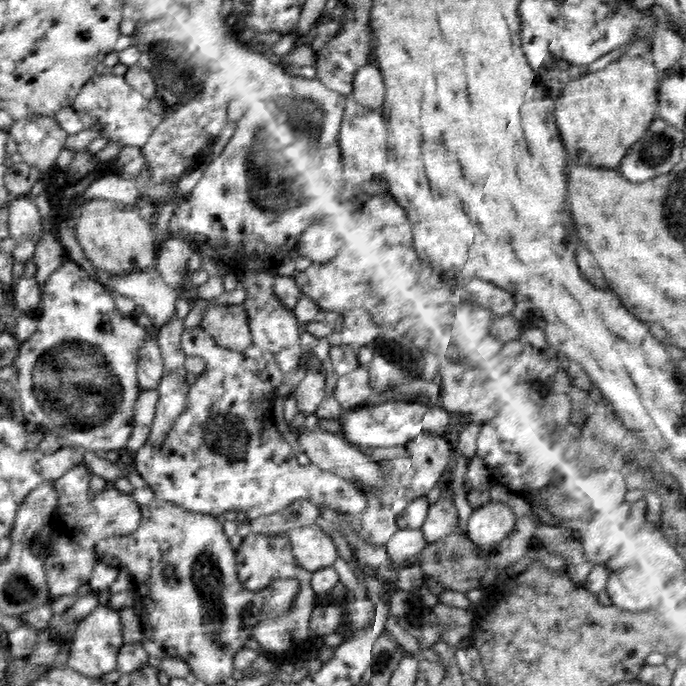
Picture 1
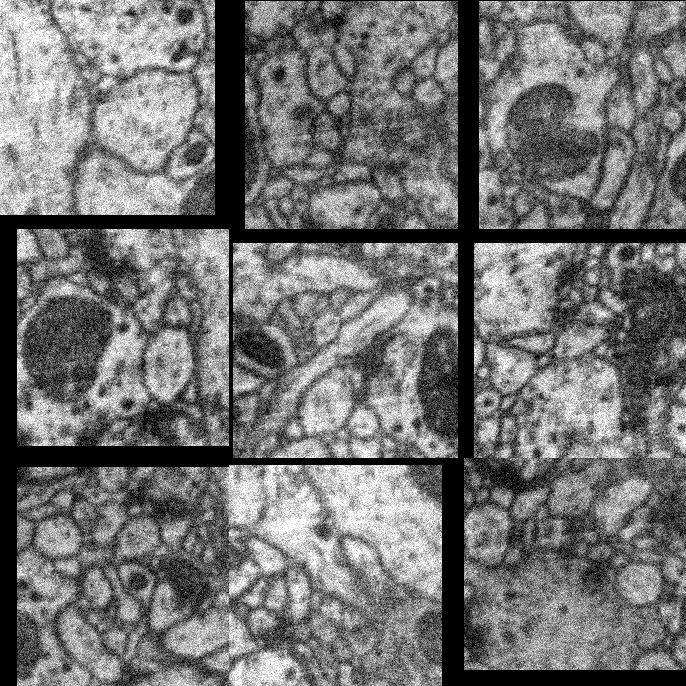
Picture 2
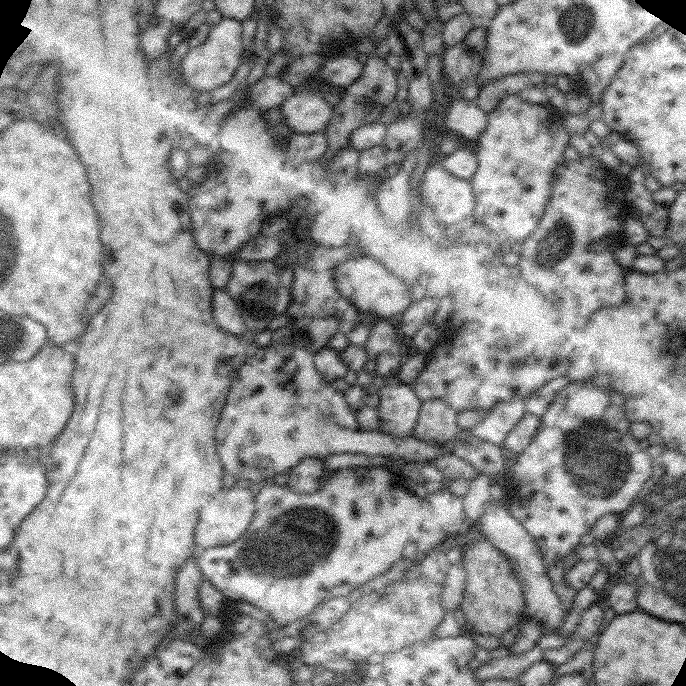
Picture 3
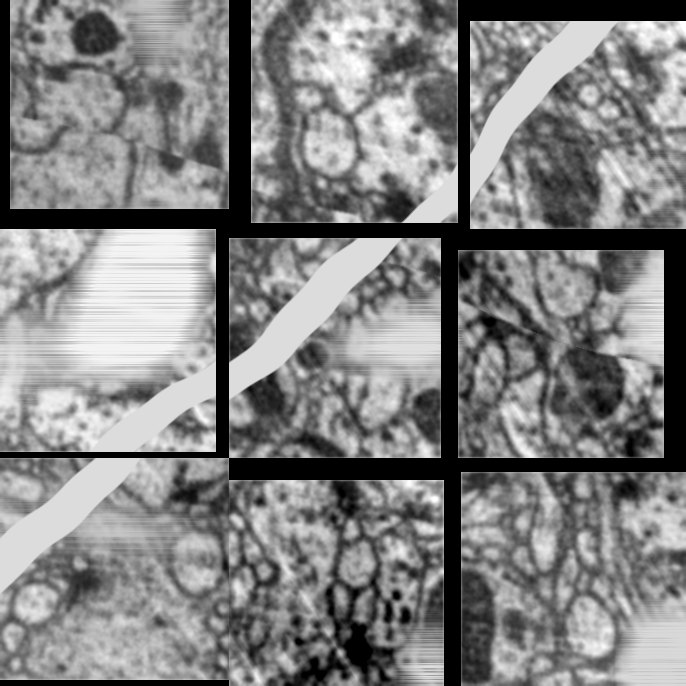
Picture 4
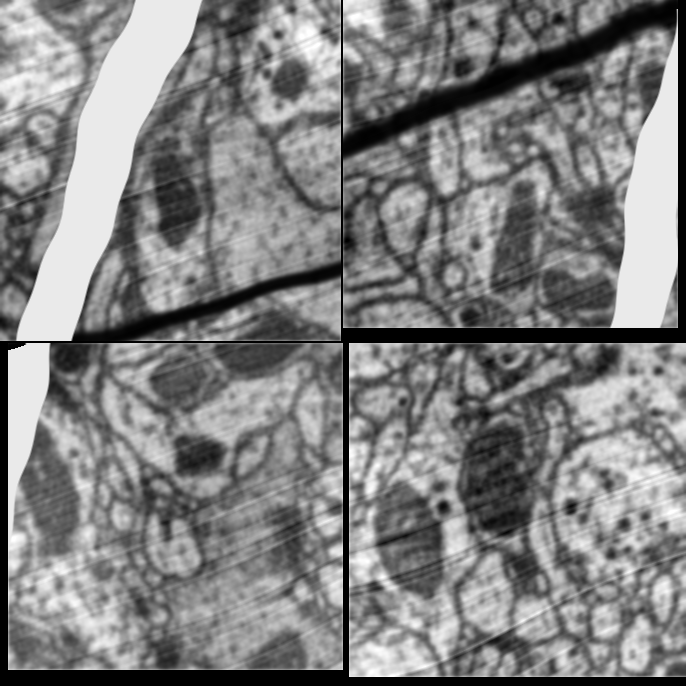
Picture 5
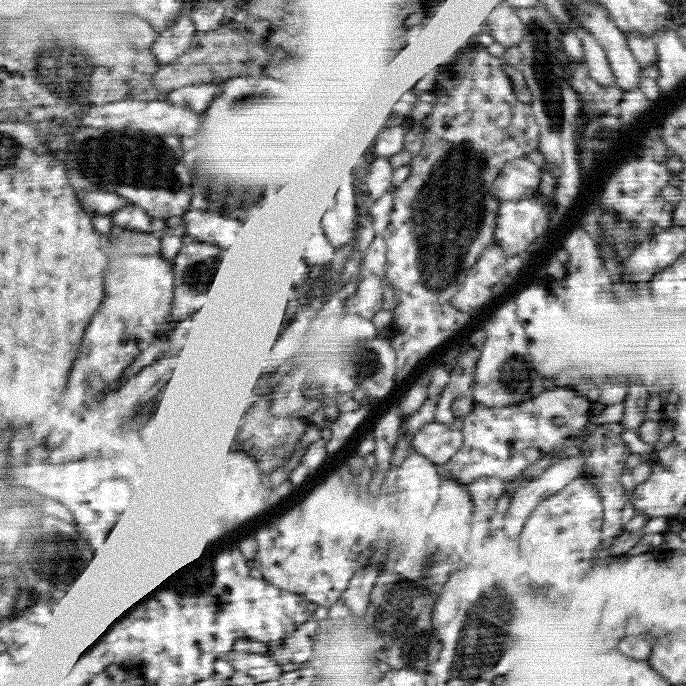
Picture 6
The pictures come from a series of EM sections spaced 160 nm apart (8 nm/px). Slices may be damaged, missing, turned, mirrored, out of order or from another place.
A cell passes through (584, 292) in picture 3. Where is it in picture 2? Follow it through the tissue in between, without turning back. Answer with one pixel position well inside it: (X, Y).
(427, 392)

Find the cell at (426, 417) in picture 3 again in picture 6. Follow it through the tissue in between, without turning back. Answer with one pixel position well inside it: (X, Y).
(417, 483)

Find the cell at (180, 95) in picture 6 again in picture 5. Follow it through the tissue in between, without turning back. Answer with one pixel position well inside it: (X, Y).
(255, 450)

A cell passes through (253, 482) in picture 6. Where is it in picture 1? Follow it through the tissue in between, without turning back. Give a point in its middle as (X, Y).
(365, 138)

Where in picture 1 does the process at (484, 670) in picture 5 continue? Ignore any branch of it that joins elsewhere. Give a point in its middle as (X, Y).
(153, 366)

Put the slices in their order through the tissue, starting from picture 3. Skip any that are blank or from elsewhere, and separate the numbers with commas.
3, 1, 2, 4, 5, 6

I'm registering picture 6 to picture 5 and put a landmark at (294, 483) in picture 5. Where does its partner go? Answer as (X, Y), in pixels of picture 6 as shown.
(211, 46)

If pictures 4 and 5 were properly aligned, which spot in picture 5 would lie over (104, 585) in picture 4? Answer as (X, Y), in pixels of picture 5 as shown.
(264, 564)

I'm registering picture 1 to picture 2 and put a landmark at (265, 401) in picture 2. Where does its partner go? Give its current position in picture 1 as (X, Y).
(35, 636)

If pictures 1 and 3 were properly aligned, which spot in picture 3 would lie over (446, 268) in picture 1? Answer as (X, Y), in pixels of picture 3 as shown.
(212, 361)

